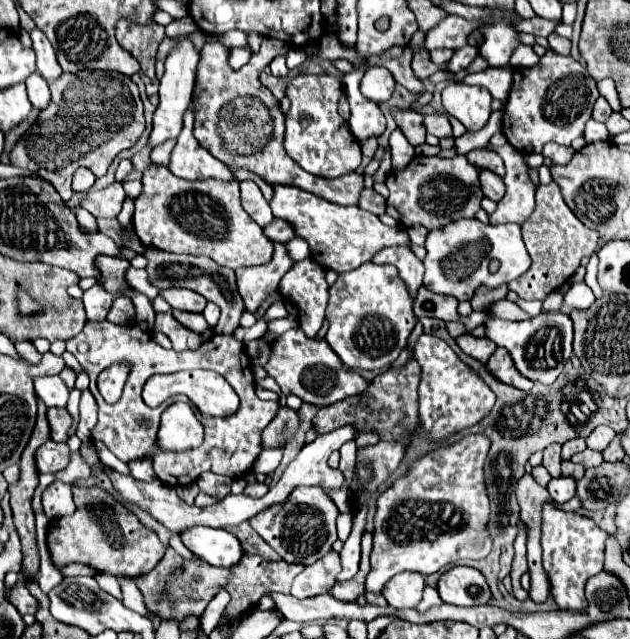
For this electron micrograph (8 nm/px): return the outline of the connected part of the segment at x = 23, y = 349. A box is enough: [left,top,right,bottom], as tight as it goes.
[16,342,40,364]

